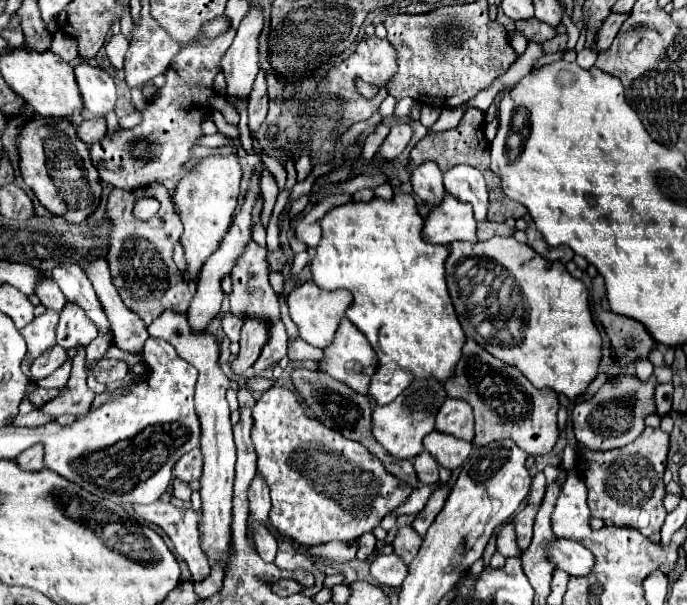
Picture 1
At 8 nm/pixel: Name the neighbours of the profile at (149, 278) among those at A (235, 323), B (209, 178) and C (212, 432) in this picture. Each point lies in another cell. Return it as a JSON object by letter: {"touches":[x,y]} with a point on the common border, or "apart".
{"A":"apart","B":{"touches":[178,216]},"C":{"touches":[165,312]}}

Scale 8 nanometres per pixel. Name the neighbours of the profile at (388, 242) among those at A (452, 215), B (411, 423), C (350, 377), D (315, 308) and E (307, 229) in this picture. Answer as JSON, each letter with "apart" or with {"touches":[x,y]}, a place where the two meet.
{"A":{"touches":[428,241]},"B":{"touches":[408,385]},"C":{"touches":[371,347]},"D":{"touches":[335,290]},"E":{"touches":[321,217]}}

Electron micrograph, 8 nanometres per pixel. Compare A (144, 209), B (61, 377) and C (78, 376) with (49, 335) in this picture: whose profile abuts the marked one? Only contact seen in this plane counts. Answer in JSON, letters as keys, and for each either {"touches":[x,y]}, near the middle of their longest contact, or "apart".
{"A":"apart","B":"apart","C":"apart"}

